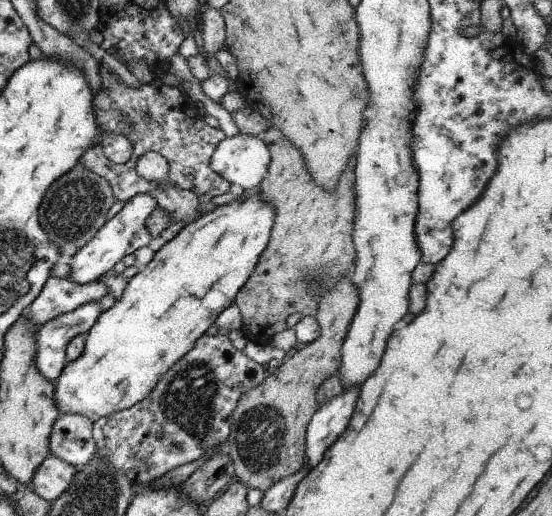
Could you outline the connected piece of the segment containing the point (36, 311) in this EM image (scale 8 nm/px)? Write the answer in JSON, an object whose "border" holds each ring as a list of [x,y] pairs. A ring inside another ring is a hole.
{"border":[[[49,277],[23,315],[30,319],[30,325],[41,326],[84,303],[98,303],[106,293],[108,289],[100,279],[78,285],[68,278]]]}

